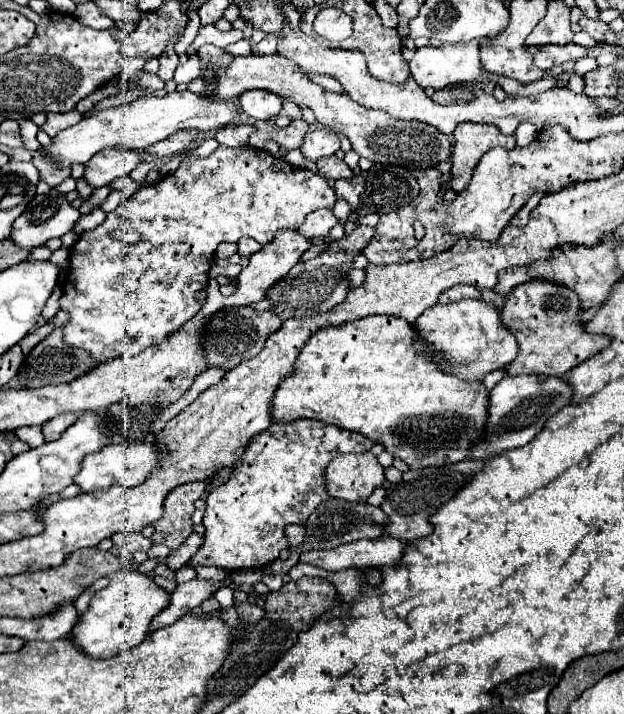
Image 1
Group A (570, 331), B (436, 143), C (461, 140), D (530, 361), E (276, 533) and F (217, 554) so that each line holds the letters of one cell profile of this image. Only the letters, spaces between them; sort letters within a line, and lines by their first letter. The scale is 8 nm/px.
A D
B
C
E F

